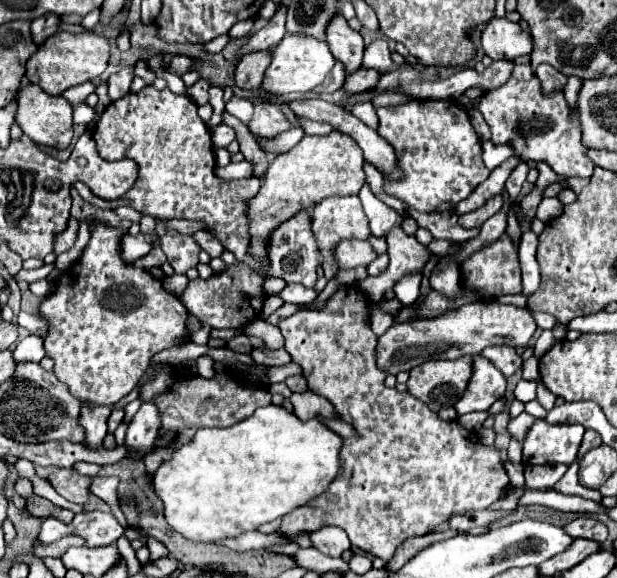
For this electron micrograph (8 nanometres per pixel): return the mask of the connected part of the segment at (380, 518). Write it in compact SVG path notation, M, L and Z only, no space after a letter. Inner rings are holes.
M340 286L324 310L296 312L282 320L278 328L286 338L286 352L290 354L292 362L302 368L308 390L330 400L336 416L352 424L358 434L358 438L348 438L342 442L342 474L330 482L326 492L312 498L302 508L288 512L276 530L278 534L288 540L296 540L296 536L316 532L322 526L338 526L348 534L352 546L388 562L394 550L406 538L430 532L440 522L446 522L446 516L454 512L488 508L504 496L510 480L504 474L498 448L484 446L476 432L462 428L456 420L442 420L412 394L400 394L398 390L384 386L384 378L388 374L376 366L378 338L370 330L370 308L360 290Z

